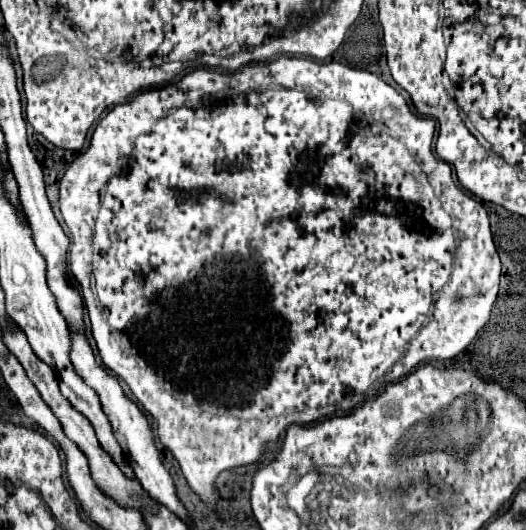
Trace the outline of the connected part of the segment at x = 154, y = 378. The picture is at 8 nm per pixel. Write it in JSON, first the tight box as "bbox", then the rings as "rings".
{"bbox":[59,56,501,504],"rings":[[[281,56],[273,62],[245,66],[243,70],[237,70],[231,74],[199,68],[199,70],[185,74],[181,80],[177,80],[171,86],[141,92],[131,102],[115,106],[97,124],[97,128],[91,136],[91,146],[87,148],[87,152],[79,154],[71,162],[71,166],[67,168],[61,184],[59,184],[59,196],[61,196],[59,206],[61,206],[61,214],[63,214],[63,220],[65,220],[70,233],[69,269],[81,286],[81,294],[83,294],[87,312],[89,312],[91,332],[93,332],[93,338],[97,342],[99,356],[109,370],[113,370],[116,376],[127,382],[127,386],[131,388],[133,396],[143,406],[143,410],[153,416],[153,420],[157,424],[159,442],[175,456],[175,460],[179,462],[179,466],[183,470],[183,476],[189,482],[189,486],[201,496],[203,502],[215,504],[213,480],[219,476],[219,472],[235,468],[235,466],[259,462],[263,458],[263,454],[267,452],[267,446],[275,446],[279,442],[281,432],[284,432],[289,424],[310,425],[309,423],[316,423],[339,411],[350,412],[357,406],[361,398],[367,400],[375,397],[375,394],[385,384],[405,378],[417,366],[433,362],[433,360],[449,360],[449,358],[457,356],[459,352],[463,352],[469,346],[469,342],[477,336],[477,332],[487,324],[498,296],[499,276],[501,276],[499,254],[497,254],[497,248],[493,244],[493,236],[489,230],[489,216],[487,216],[487,210],[481,206],[481,202],[467,196],[455,184],[451,166],[433,154],[433,132],[435,132],[435,120],[413,114],[411,108],[407,106],[405,98],[395,88],[385,84],[379,76],[365,72],[365,70],[355,70],[355,68],[345,70],[345,64],[336,61],[319,63],[313,62],[313,60],[305,60],[305,58]]]}

